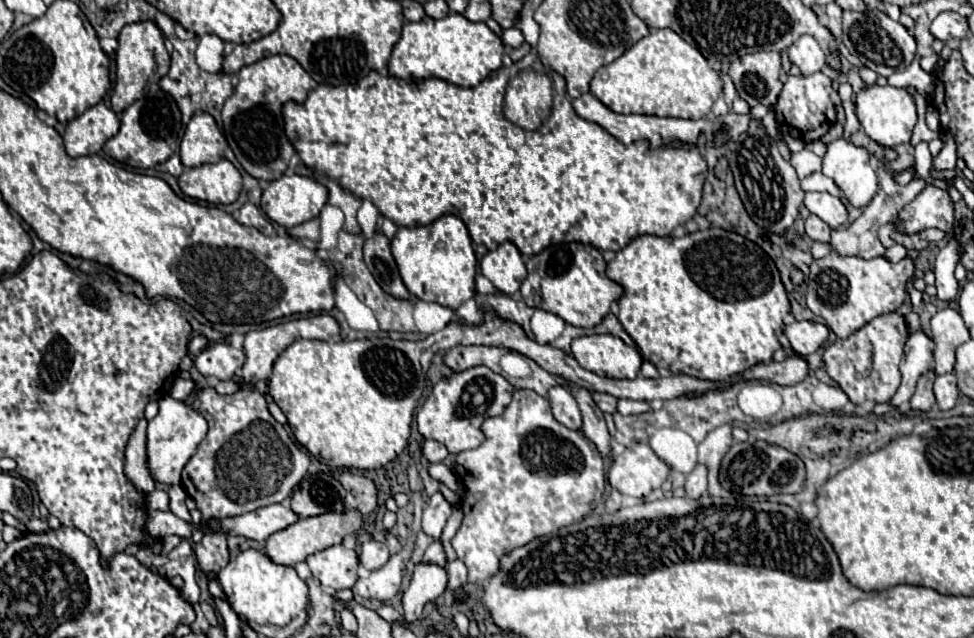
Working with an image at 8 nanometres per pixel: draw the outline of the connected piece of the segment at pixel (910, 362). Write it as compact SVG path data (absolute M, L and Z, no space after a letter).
M921 331L909 335L905 345L905 355L901 361L903 379L897 393L891 397L891 405L895 409L899 409L903 403L911 399L911 395L915 393L917 379L929 369L931 361L933 361L933 341Z

